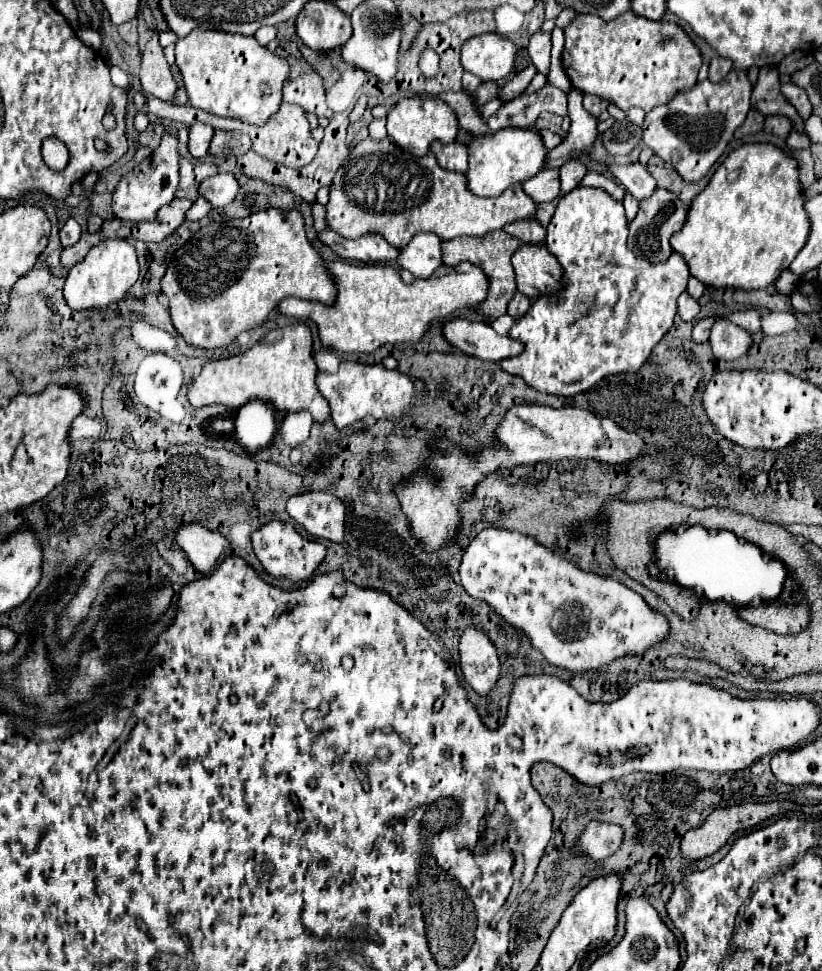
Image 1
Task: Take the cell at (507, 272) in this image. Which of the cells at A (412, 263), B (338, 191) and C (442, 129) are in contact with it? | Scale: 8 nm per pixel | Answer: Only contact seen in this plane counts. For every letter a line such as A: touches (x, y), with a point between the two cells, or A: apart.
A: touches (441, 253)
B: touches (473, 236)
C: apart

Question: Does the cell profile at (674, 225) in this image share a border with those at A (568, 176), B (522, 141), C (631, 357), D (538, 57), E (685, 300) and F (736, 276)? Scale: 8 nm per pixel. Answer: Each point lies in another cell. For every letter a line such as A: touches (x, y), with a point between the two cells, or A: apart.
A: apart
B: apart
C: touches (640, 256)
D: apart
E: apart
F: touches (677, 232)

